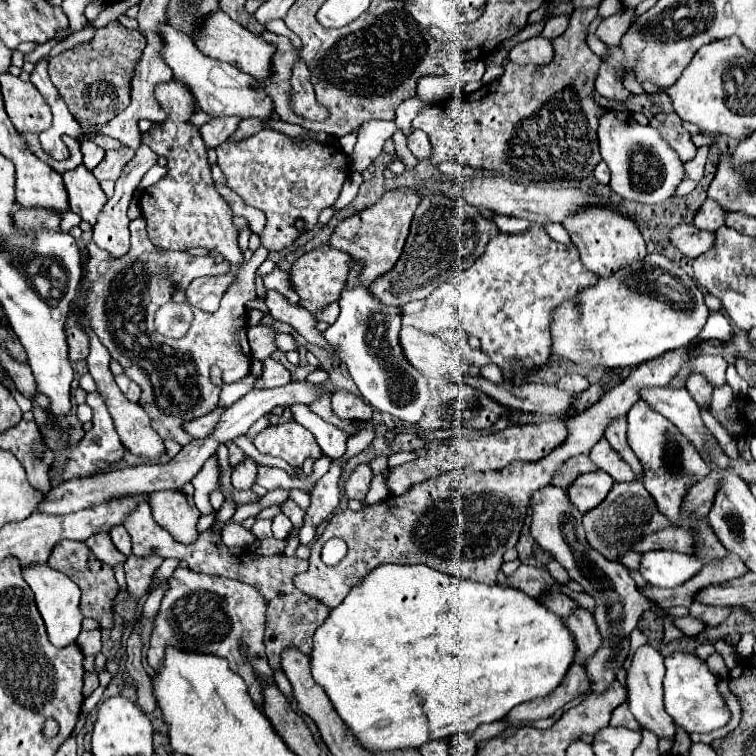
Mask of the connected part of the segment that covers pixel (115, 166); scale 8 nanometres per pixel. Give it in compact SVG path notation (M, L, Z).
M125 146L118 149L118 151L106 151L106 157L102 159L102 163L92 173L100 183L106 181L106 179L116 181L122 167L131 160L133 155L133 150Z

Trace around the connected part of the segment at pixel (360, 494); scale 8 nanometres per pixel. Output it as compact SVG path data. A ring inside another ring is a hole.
M364 463L364 465L358 465L356 471L350 475L350 479L346 481L344 489L346 489L346 495L350 499L356 499L356 501L364 501L366 493L368 493L368 485L372 481L372 471L370 471L370 465Z

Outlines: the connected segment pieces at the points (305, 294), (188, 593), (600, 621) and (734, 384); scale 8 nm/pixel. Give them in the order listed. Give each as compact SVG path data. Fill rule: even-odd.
M322 243L320 247L300 255L290 267L292 289L298 293L300 305L310 313L318 313L318 311L324 311L330 303L338 301L342 285L346 283L346 277L348 277L348 261L350 261L348 253L342 253L340 249L330 247L328 243Z
M178 567L170 577L170 589L164 593L158 617L154 621L148 663L152 669L158 669L162 665L166 645L174 645L184 651L214 653L230 661L230 669L246 681L248 693L254 697L256 705L262 707L262 681L258 679L258 673L264 681L272 681L272 669L266 661L264 625L266 599L258 593L258 589L226 577L194 573ZM242 643L246 645L246 653L240 653Z
M546 485L532 495L530 507L532 507L530 531L536 543L544 551L552 553L552 557L570 573L570 577L578 581L584 587L584 591L596 599L594 619L604 641L602 641L602 649L598 649L594 657L586 659L584 665L592 679L590 691L602 693L616 679L618 669L622 667L622 663L626 661L630 653L630 633L638 625L640 615L646 609L651 609L658 616L665 617L667 610L658 609L656 605L646 601L646 597L638 593L634 579L630 577L628 569L622 563L608 561L606 557L602 557L588 545L584 537L584 527L582 527L582 513L574 509L574 503L570 501L566 489L556 487L556 485Z
M730 364L726 370L726 381L731 386L733 393L737 395L747 395L748 383L737 374L735 364Z

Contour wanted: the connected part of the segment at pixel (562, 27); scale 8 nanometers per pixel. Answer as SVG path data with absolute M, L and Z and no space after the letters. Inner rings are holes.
M564 13L564 15L554 15L554 17L550 17L548 21L546 21L546 25L544 25L544 31L542 31L542 37L548 37L548 39L556 39L558 35L562 35L564 31L566 31L566 27L568 27L568 15Z

